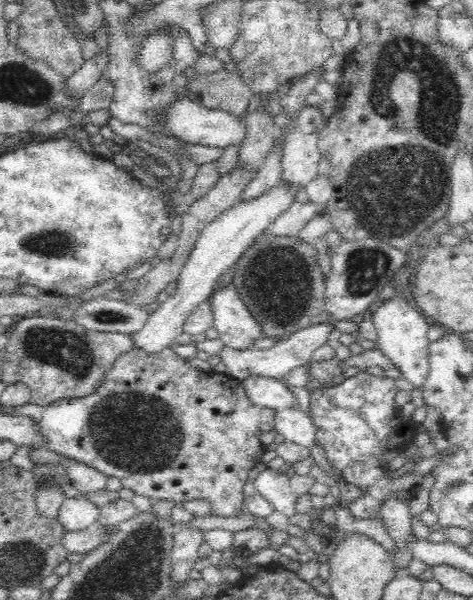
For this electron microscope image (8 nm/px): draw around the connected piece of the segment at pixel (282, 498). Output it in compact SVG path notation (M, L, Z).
M266 469L261 472L253 482L255 483L256 492L259 492L269 504L287 516L295 516L297 514L298 498L292 491L288 478L283 474L283 470L274 471Z

